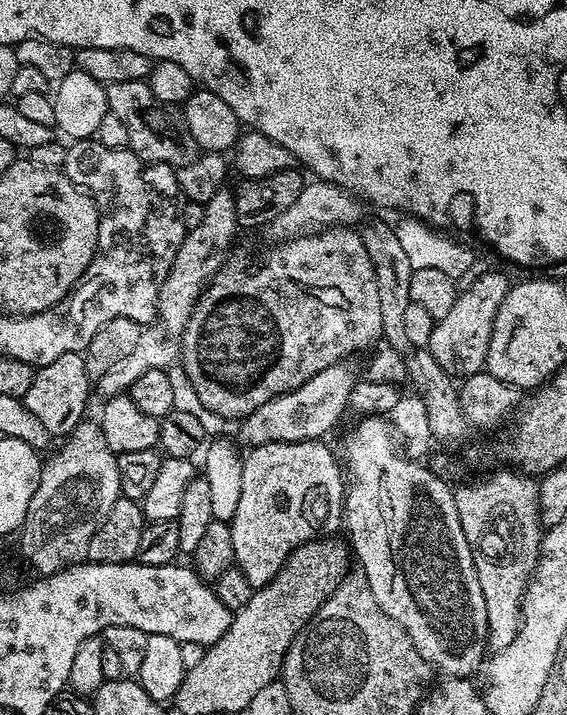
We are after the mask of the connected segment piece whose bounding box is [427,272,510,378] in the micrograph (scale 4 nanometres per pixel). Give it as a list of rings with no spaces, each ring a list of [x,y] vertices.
[[[484,272],[477,280],[471,280],[467,281],[469,284],[465,288],[463,285],[462,290],[457,291],[454,306],[450,306],[446,318],[436,321],[434,334],[430,334],[427,346],[442,370],[453,378],[469,376],[485,367],[494,318],[510,287],[510,279],[504,272]]]

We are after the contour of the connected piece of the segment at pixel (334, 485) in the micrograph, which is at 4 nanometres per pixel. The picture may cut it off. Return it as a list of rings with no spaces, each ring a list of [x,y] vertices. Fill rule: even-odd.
[[[320,440],[257,444],[249,452],[252,453],[243,457],[242,494],[239,495],[238,508],[234,511],[230,525],[235,567],[246,574],[250,586],[255,590],[266,586],[276,577],[293,550],[321,535],[320,527],[327,522],[332,508],[343,509],[346,480],[337,453],[335,456]]]

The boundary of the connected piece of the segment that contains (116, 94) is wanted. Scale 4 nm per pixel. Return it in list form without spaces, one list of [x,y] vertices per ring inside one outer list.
[[[147,80],[138,82],[114,82],[106,87],[108,111],[118,118],[130,133],[128,147],[145,164],[169,164],[177,169],[194,162],[198,149],[190,130],[184,125],[183,115],[176,116],[171,107],[162,105],[150,90]]]

